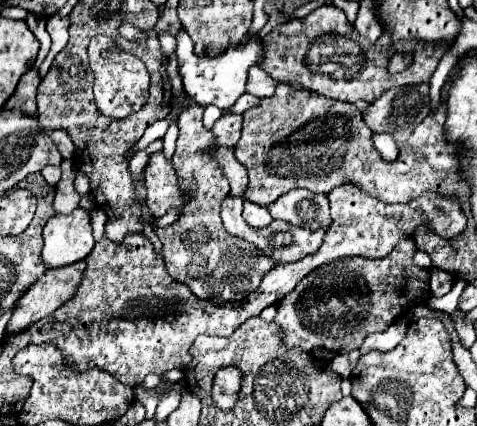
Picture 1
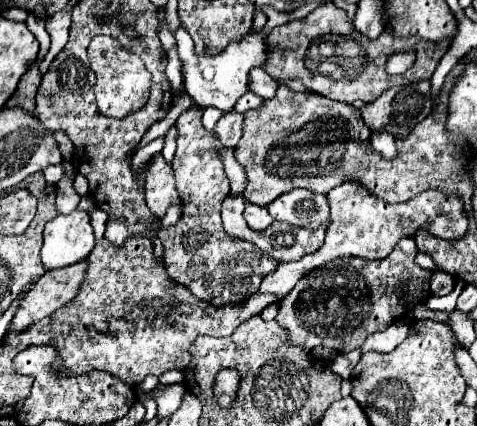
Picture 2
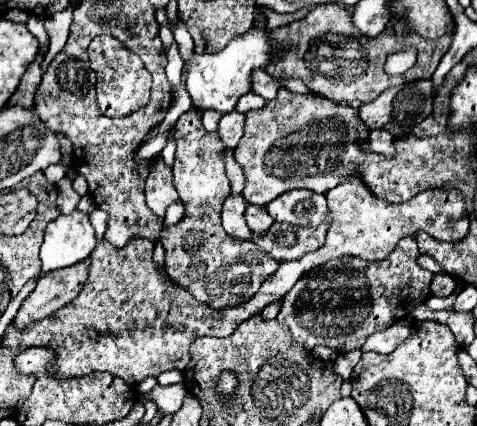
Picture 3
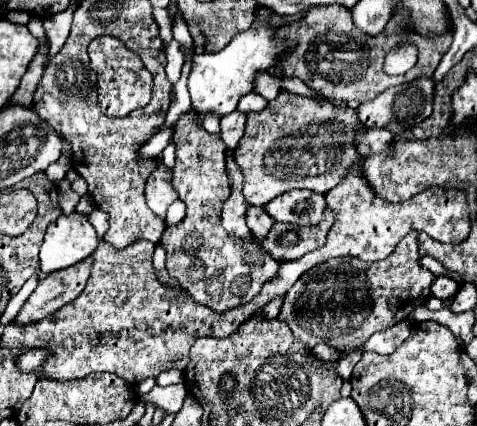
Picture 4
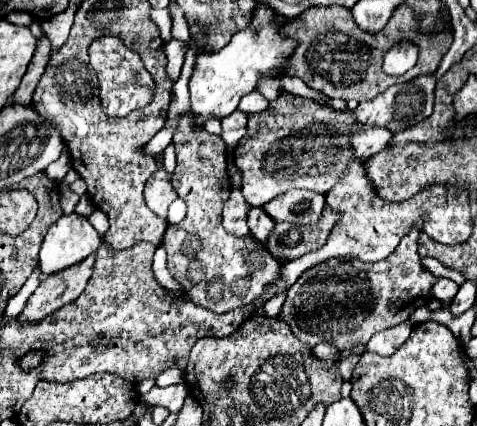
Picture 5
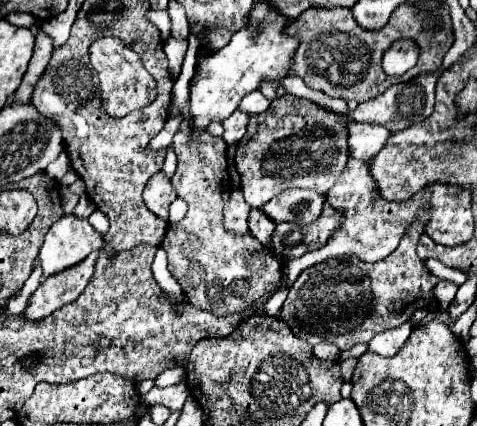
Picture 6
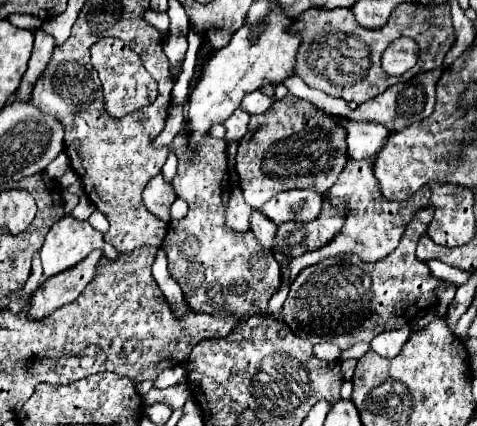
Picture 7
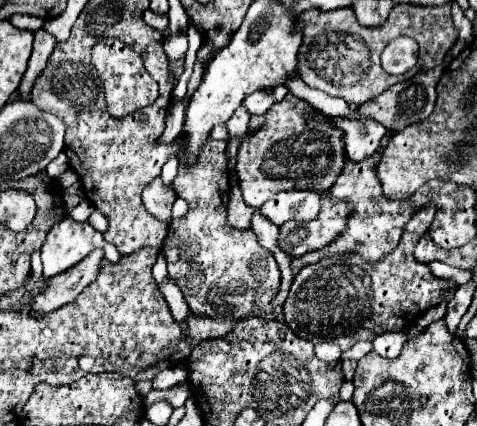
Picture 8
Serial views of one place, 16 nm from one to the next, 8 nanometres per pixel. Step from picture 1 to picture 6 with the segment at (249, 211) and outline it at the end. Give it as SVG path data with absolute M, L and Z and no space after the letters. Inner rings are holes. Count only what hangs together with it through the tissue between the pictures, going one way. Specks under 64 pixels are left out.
M252 210L248 222L250 222L250 232L260 240L260 244L264 248L270 248L272 234L276 230L276 224L272 220L268 220L260 210Z

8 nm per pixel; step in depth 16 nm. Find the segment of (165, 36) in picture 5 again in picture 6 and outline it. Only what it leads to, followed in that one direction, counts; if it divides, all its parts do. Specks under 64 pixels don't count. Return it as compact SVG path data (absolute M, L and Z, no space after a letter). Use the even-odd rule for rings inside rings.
M150 10L148 12L148 20L160 30L162 38L168 40L170 38L170 18L166 12L156 12L156 10Z

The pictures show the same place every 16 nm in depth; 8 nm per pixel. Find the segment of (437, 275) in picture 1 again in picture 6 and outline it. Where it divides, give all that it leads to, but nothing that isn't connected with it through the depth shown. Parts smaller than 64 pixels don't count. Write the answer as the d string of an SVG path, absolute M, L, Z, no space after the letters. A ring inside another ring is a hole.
M440 280L434 288L434 295L440 303L438 308L432 310L432 312L444 312L447 310L450 302L454 299L457 290L458 286L455 283L448 280Z

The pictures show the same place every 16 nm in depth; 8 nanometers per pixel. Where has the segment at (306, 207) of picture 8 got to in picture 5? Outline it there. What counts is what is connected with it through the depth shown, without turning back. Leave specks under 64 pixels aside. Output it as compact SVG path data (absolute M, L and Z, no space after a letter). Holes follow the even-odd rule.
M308 190L282 192L276 200L264 204L264 212L274 222L292 222L292 224L314 224L320 220L324 210L324 196Z

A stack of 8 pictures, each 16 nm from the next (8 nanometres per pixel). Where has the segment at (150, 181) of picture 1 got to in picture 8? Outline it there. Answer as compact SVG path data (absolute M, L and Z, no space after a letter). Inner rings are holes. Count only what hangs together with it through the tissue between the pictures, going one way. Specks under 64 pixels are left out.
M156 178L156 180L154 180L152 184L148 184L148 188L142 192L142 200L144 200L146 210L148 210L154 218L170 224L170 220L172 220L172 204L174 204L174 200L176 200L176 194L174 194L172 188L164 186L162 180Z

